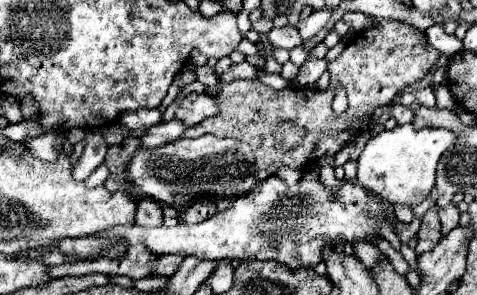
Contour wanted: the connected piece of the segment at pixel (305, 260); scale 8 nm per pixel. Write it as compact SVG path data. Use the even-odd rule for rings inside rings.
M270 176L268 180L262 180L252 192L238 196L230 208L196 226L112 226L92 236L64 238L60 240L58 250L72 260L90 260L100 256L104 248L110 248L116 242L124 242L126 246L144 244L154 256L182 254L196 256L200 260L226 258L238 262L276 260L296 270L314 268L320 264L324 260L324 248L336 246L338 242L370 242L368 238L374 236L370 230L378 230L378 220L390 220L388 204L384 204L376 194L368 192L356 182L342 180L336 188L328 188L320 180L300 178L294 186L286 186L282 178ZM302 190L306 190L306 194L302 194Z

